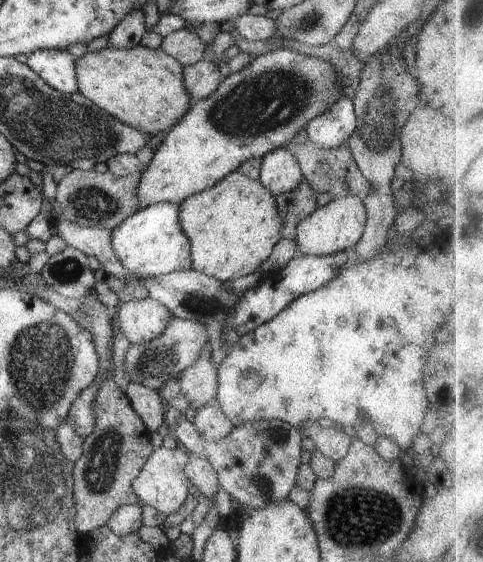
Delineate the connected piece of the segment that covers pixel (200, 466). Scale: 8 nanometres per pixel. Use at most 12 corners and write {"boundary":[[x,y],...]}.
{"boundary":[[189,455],[184,474],[209,500],[221,489],[212,465]]}

